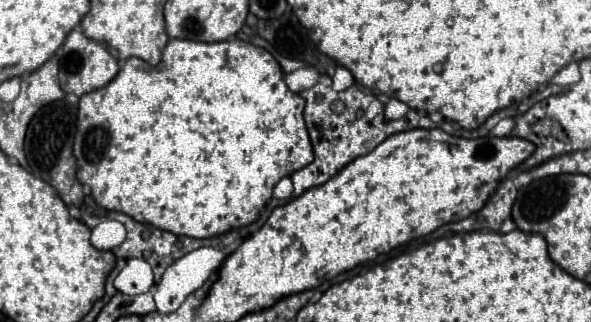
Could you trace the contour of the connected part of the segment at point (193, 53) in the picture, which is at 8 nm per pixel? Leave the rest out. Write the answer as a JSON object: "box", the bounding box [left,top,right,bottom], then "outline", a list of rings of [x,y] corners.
{"box":[73,37,313,238],"outline":[[[236,37],[223,42],[195,42],[195,40],[171,38],[157,66],[151,66],[141,58],[129,58],[121,66],[119,74],[107,86],[81,96],[79,112],[77,112],[75,146],[73,146],[73,156],[77,158],[77,178],[91,188],[95,202],[105,210],[117,210],[141,224],[151,224],[159,230],[167,230],[189,238],[219,236],[231,228],[253,224],[259,218],[261,208],[271,198],[273,186],[281,178],[291,176],[299,168],[313,162],[313,148],[303,120],[303,108],[305,108],[305,100],[287,88],[279,62],[267,50]]]}

